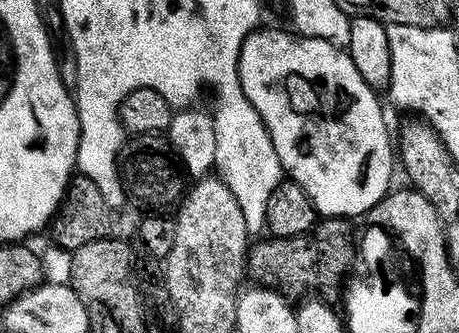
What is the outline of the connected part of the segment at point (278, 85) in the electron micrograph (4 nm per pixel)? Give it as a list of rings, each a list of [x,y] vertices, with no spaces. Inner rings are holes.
[[[258,28],[245,37],[245,43],[239,52],[237,67],[245,99],[253,105],[255,112],[259,112],[261,123],[266,126],[266,130],[270,134],[271,144],[275,146],[275,152],[278,153],[282,171],[292,181],[300,184],[307,192],[307,196],[311,196],[318,215],[346,220],[353,220],[356,214],[368,215],[369,210],[375,208],[375,204],[379,204],[386,194],[390,193],[389,177],[393,174],[393,166],[395,170],[395,146],[394,143],[393,146],[389,143],[389,134],[385,131],[385,118],[381,115],[381,102],[377,99],[378,91],[364,82],[359,74],[359,69],[355,68],[355,64],[352,63],[351,56],[342,47],[333,46],[327,40],[294,36],[288,29],[286,29],[287,31],[265,29]]]

